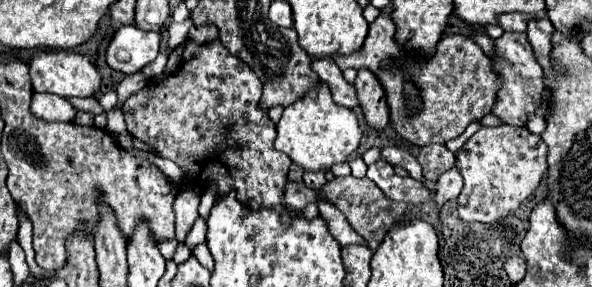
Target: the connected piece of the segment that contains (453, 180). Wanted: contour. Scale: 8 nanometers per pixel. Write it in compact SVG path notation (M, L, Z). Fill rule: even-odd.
M456 168L444 172L438 182L436 182L436 190L434 190L434 210L440 212L440 208L448 202L448 200L456 200L462 188L462 176L460 172L456 172Z

